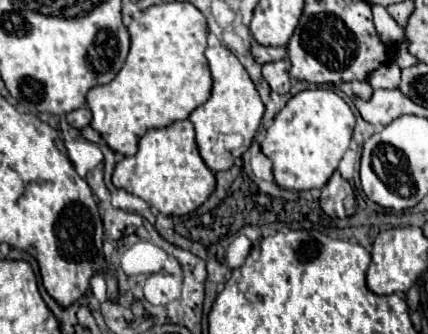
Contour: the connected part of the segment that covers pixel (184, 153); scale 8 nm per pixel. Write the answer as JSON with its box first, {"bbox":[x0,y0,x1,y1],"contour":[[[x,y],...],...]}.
{"bbox":[112,119,216,217],"contour":[[[188,119],[162,129],[148,129],[138,143],[138,153],[124,157],[116,165],[112,183],[170,217],[180,217],[182,211],[196,211],[214,191],[216,179],[202,161],[194,135],[194,125]]]}

